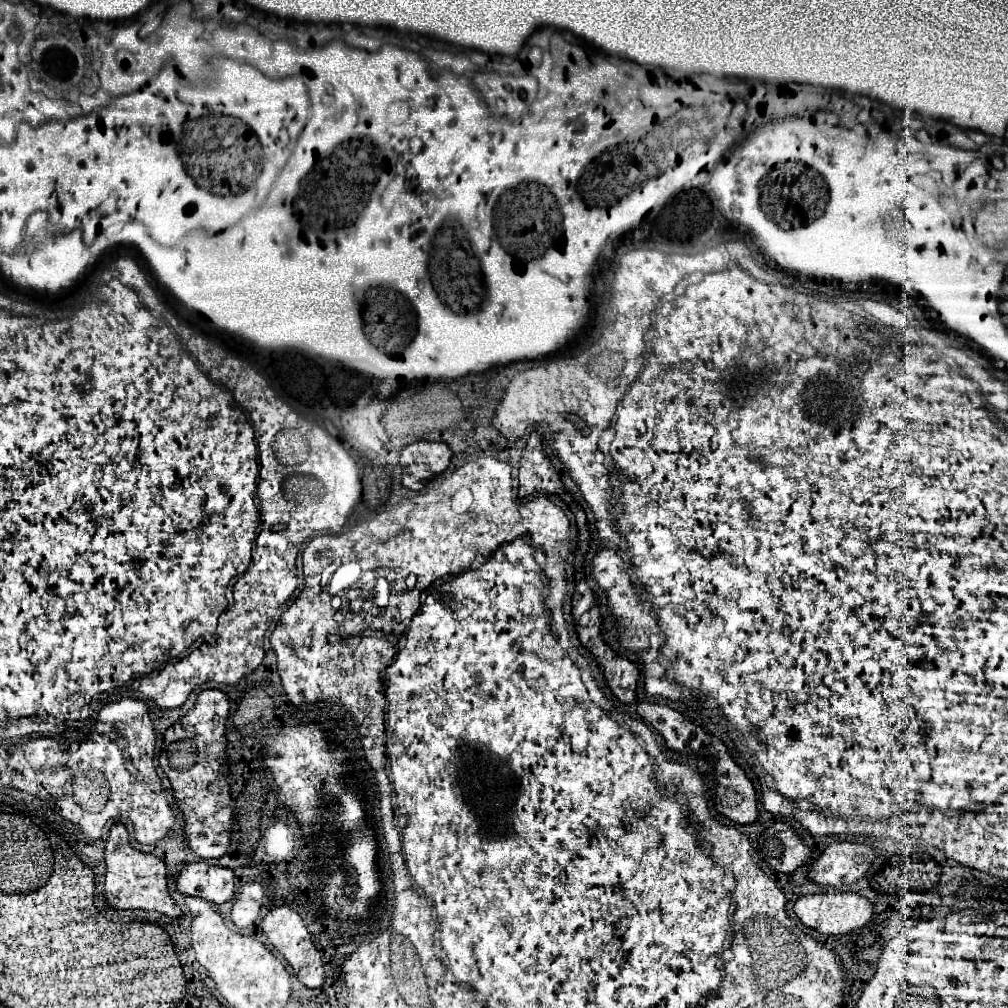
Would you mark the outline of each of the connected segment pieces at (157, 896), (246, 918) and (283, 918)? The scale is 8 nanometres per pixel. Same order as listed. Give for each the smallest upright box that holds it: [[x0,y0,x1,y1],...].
[[105,823,183,917],[231,883,263,929],[261,907,325,987]]

